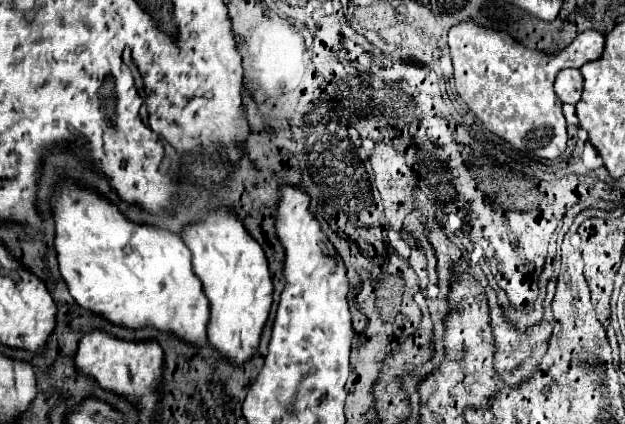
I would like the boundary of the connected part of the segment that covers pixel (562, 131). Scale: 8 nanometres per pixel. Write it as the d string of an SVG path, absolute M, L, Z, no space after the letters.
M460 22L448 34L456 92L492 134L504 138L514 148L526 148L540 158L554 160L566 150L568 140L562 102L552 90L554 78L558 70L580 68L586 62L598 60L604 52L604 42L604 34L586 30L560 54L548 56L538 50L528 50L504 32L488 30L474 22Z

